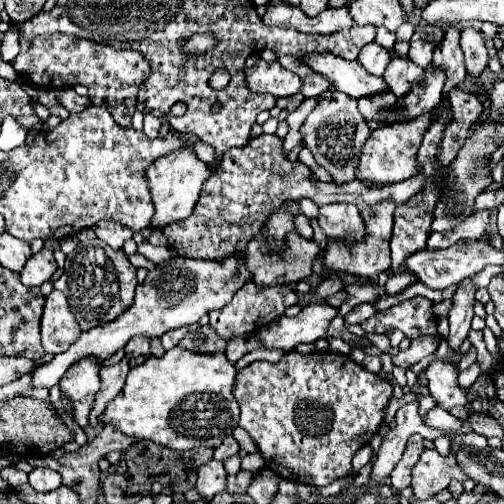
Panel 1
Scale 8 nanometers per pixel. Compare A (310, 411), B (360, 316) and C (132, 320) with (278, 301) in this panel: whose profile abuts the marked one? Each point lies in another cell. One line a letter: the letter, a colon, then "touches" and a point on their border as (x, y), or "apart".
A: apart
B: apart
C: touches (231, 297)

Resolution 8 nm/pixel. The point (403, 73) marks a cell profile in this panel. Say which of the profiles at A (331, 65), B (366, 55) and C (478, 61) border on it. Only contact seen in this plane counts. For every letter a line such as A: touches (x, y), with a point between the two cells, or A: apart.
A: touches (385, 82)
B: touches (386, 68)
C: apart

